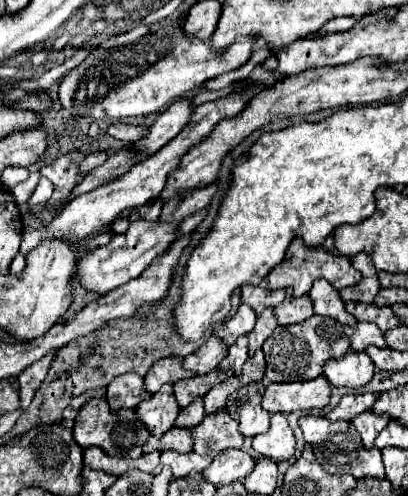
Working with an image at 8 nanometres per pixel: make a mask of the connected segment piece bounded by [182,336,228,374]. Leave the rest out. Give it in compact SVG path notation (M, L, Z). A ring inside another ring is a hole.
M210 336L200 350L196 350L194 354L188 354L182 360L182 366L186 370L192 370L194 374L208 374L210 370L218 368L218 364L226 356L226 350L228 348L224 346L224 342L220 338Z

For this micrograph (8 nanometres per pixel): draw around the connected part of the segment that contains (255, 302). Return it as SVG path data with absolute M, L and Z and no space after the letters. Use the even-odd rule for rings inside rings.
M246 284L246 286L242 286L240 296L242 296L242 302L248 304L260 316L264 308L268 308L268 306L274 308L276 304L280 304L284 300L284 290L268 290L264 286Z

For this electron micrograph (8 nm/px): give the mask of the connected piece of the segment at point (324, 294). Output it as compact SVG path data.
M316 280L308 296L310 296L312 304L314 304L314 314L334 318L340 324L348 324L352 328L356 326L356 318L346 314L346 308L344 308L344 302L340 300L338 290L334 290L328 284L328 280Z

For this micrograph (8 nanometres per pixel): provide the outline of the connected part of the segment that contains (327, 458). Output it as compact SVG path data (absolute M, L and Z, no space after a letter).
M302 416L300 418L300 428L304 432L304 440L312 446L316 460L328 474L352 474L356 480L374 476L374 478L384 478L384 466L382 466L382 454L378 448L364 450L360 446L360 434L356 434L356 428L350 422L336 420L330 422L324 416Z

